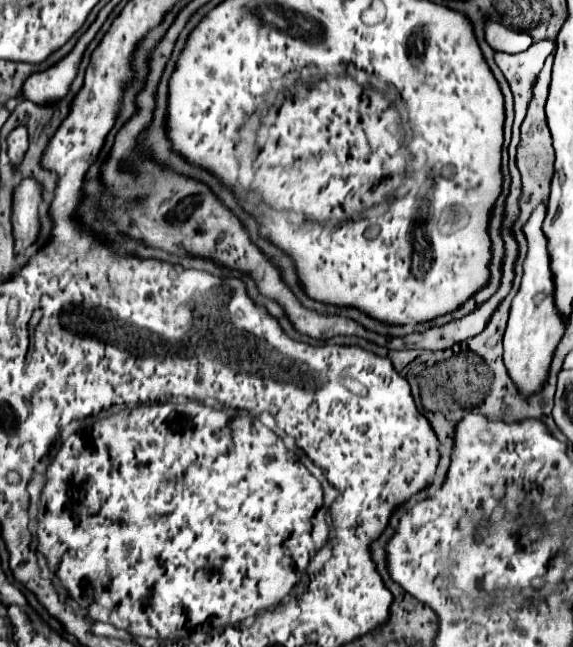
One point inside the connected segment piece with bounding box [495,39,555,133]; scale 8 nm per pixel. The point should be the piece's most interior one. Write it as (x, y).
(521, 70)

